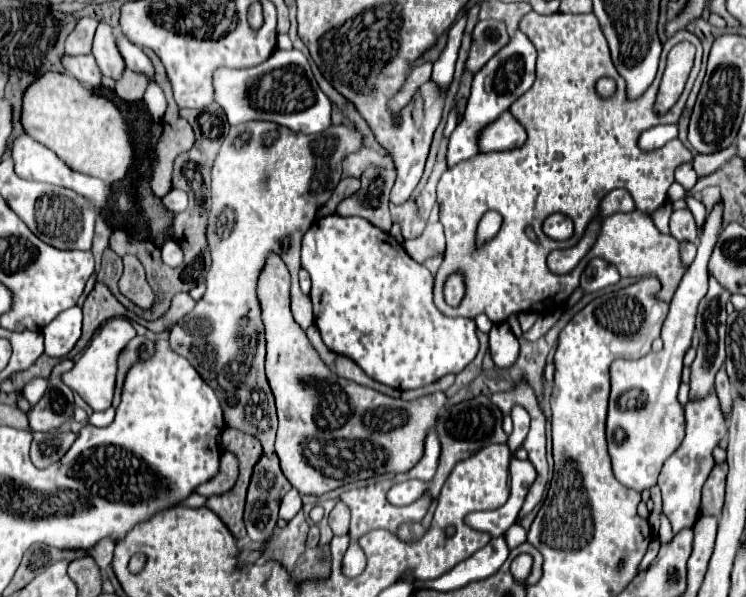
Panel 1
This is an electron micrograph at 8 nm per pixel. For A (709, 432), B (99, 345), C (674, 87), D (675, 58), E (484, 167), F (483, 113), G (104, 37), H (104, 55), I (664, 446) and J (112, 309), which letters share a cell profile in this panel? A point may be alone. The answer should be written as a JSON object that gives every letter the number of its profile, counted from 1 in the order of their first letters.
{"A":1,"B":2,"C":3,"D":3,"E":4,"F":5,"G":6,"H":6,"I":7,"J":8}

